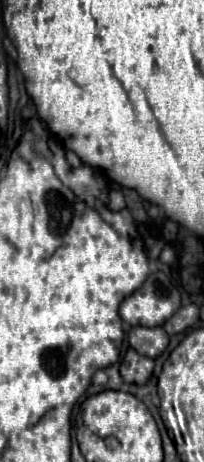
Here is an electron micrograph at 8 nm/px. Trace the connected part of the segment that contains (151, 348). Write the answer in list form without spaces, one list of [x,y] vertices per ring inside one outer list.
[[[132,327],[128,333],[130,345],[144,357],[158,357],[164,351],[164,329],[148,329],[148,327]]]

